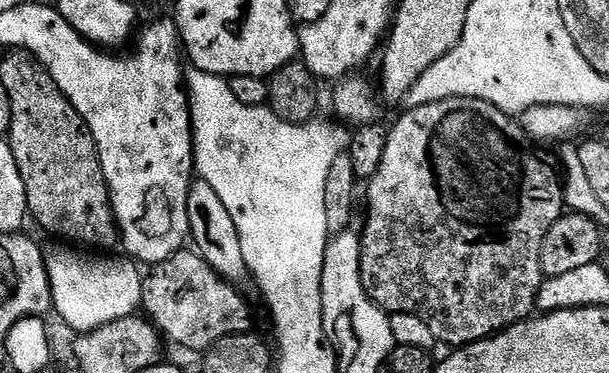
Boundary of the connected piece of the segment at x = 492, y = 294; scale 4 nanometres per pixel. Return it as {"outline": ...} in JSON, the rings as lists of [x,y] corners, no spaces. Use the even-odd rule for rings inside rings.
{"outline":[[[451,97],[425,105],[413,105],[405,110],[405,113],[390,125],[382,163],[379,164],[376,174],[366,181],[368,218],[364,221],[364,233],[359,234],[362,287],[369,299],[385,313],[409,313],[425,320],[437,341],[453,347],[472,345],[475,341],[487,341],[495,337],[501,329],[517,325],[533,316],[540,285],[545,281],[540,262],[542,239],[546,239],[546,231],[550,231],[550,227],[554,227],[554,223],[558,223],[558,219],[566,212],[565,182],[560,181],[560,173],[556,170],[555,163],[546,154],[536,150],[539,148],[532,138],[526,135],[519,120],[494,107],[494,103],[486,99]]]}

